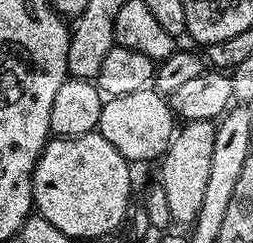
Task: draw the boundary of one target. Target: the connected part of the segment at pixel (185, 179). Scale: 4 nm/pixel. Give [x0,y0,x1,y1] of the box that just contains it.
[160,121,214,224]

